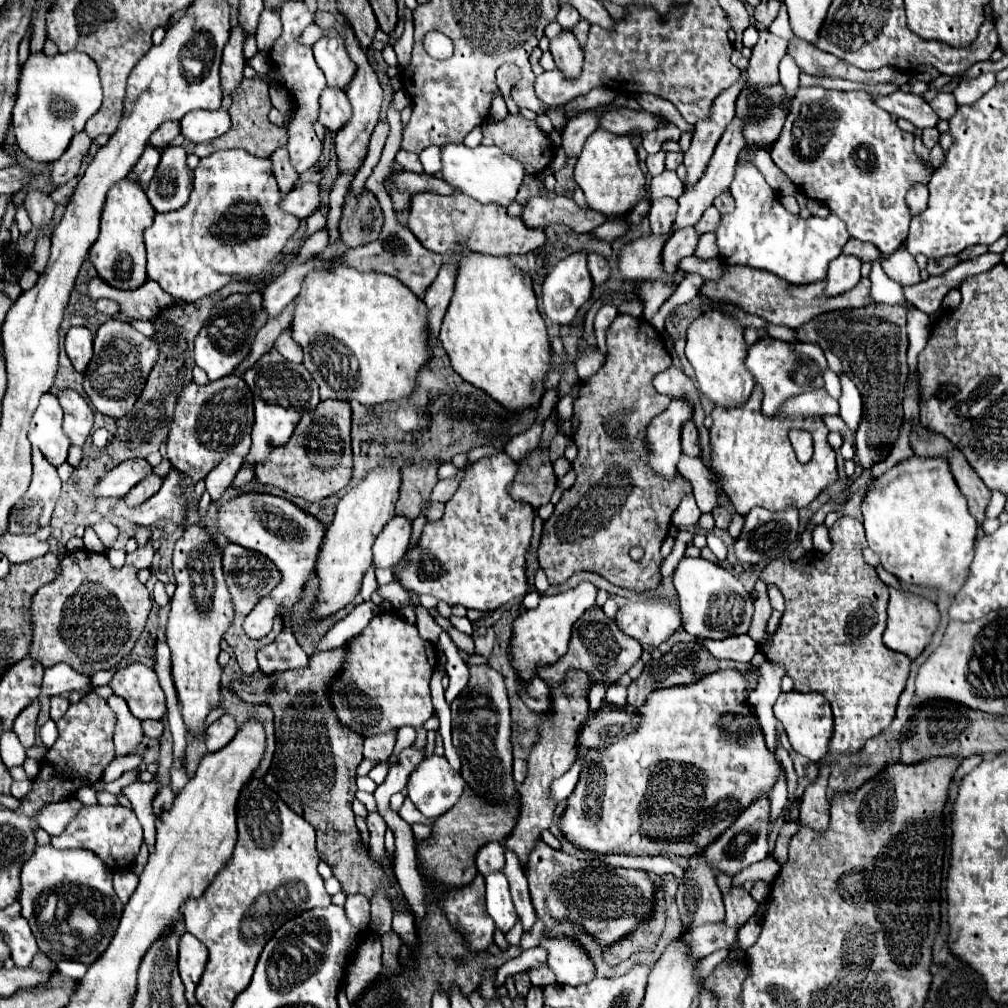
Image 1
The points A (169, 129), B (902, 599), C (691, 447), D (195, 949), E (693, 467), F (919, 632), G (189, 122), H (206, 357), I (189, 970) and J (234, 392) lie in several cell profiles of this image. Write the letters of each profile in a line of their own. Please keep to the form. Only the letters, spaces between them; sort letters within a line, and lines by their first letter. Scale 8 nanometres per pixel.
A
B F
C
D I
E
G
H
J

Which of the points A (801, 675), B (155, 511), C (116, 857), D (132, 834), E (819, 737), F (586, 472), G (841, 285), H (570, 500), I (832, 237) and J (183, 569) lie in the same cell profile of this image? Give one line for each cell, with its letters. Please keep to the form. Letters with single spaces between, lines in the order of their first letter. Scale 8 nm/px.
A
B
C D
E
F H
G
I
J

